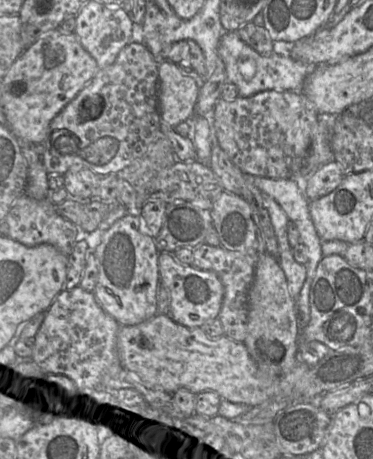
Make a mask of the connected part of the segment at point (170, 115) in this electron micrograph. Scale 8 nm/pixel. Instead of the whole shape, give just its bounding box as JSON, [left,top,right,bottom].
[158,63,198,128]

